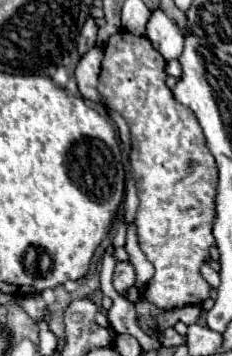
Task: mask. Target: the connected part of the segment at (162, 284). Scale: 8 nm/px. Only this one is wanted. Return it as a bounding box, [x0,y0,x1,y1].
[98,31,216,309]

